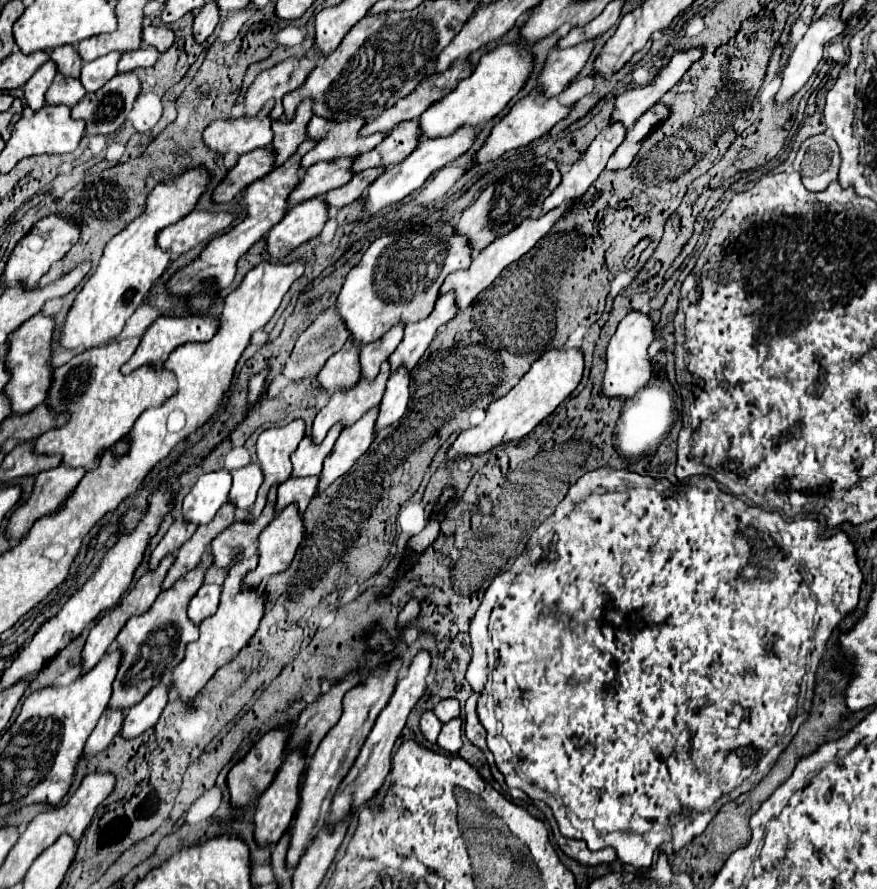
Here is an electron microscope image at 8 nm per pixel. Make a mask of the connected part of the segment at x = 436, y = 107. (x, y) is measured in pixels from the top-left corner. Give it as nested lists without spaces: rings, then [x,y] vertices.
[[[498,44],[496,48],[488,50],[478,66],[474,68],[472,76],[458,84],[454,92],[432,104],[420,116],[420,128],[424,136],[450,136],[458,126],[484,126],[496,114],[500,114],[506,104],[524,88],[528,76],[534,68],[534,54],[520,44]]]

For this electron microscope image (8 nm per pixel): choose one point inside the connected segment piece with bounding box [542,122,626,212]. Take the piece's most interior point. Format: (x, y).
(583, 174)

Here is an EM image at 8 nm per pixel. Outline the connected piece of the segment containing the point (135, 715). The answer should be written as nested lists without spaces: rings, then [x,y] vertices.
[[[160,682],[156,684],[144,698],[142,702],[138,702],[136,706],[132,706],[128,712],[126,712],[126,718],[124,718],[124,726],[122,726],[122,736],[124,738],[136,738],[140,736],[142,732],[146,732],[148,728],[152,728],[164,706],[168,704],[170,700],[170,682]]]

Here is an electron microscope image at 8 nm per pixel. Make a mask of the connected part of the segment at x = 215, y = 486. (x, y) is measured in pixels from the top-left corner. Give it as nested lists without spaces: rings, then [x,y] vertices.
[[[226,468],[202,474],[184,498],[184,518],[196,524],[208,524],[216,516],[222,504],[228,502],[230,472]]]

